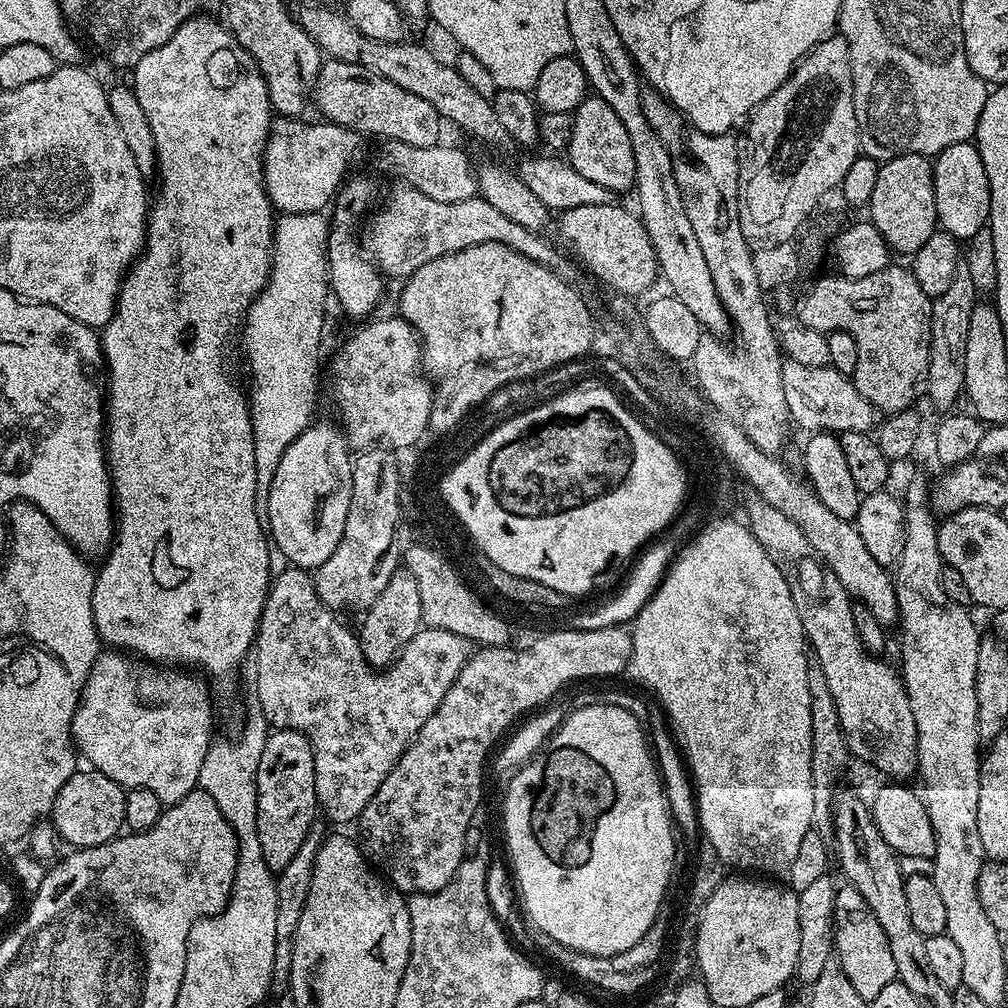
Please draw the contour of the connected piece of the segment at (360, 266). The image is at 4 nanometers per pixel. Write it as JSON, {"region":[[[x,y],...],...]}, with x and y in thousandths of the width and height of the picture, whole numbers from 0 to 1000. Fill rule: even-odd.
{"region":[[[349,179],[338,186],[332,199],[332,205],[337,205],[333,210],[333,220],[328,223],[323,243],[324,261],[327,267],[327,290],[331,298],[338,302],[349,313],[361,313],[374,309],[374,302],[381,294],[381,285],[378,271],[372,261],[363,253],[358,239],[353,230],[353,214],[345,206],[370,205],[369,197],[373,194],[373,187],[365,179]],[[353,230],[353,234],[352,234]],[[364,310],[368,310],[365,311]]]}

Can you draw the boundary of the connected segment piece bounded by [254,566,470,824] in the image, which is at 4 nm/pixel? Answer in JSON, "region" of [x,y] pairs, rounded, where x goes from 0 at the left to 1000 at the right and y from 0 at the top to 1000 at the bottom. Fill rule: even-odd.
{"region":[[[287,562],[280,566],[280,569],[276,569],[269,576],[266,592],[258,610],[258,620],[254,623],[252,654],[256,661],[256,673],[254,674],[256,696],[260,700],[263,712],[271,723],[287,722],[300,727],[301,730],[306,732],[308,740],[312,744],[312,780],[313,781],[313,797],[316,805],[320,809],[322,806],[333,817],[345,817],[348,813],[349,816],[356,814],[363,796],[367,796],[367,792],[371,792],[375,780],[379,780],[383,768],[393,759],[393,753],[405,743],[406,738],[415,728],[415,724],[419,724],[423,712],[427,712],[427,708],[431,708],[431,704],[435,704],[442,685],[446,685],[450,673],[454,673],[458,661],[465,653],[466,636],[454,629],[446,629],[446,625],[435,625],[434,623],[421,621],[418,622],[415,629],[411,629],[411,633],[407,633],[407,637],[403,637],[403,641],[399,644],[397,650],[384,663],[374,665],[363,657],[363,653],[359,649],[356,630],[350,624],[348,627],[333,611],[336,610],[330,604],[322,601],[315,593],[313,574],[303,564]]]}

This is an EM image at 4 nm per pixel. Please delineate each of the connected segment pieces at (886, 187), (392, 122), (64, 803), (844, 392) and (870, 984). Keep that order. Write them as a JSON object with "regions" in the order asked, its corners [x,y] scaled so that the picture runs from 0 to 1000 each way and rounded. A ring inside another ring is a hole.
{"regions":[[[[895,153],[886,159],[873,163],[871,181],[867,181],[867,192],[861,197],[859,210],[862,210],[864,222],[872,228],[875,236],[879,236],[881,245],[886,251],[901,250],[907,252],[930,229],[929,197],[927,196],[926,160],[915,153]]],[[[325,58],[318,63],[312,84],[312,107],[321,114],[318,116],[324,122],[337,123],[362,136],[381,135],[382,140],[394,139],[420,147],[438,139],[438,116],[423,97],[415,97],[415,93],[407,93],[407,89],[399,89],[399,85],[387,81],[387,77],[379,77],[379,73],[371,73],[347,62]]],[[[77,764],[64,773],[50,794],[50,816],[56,823],[57,830],[63,833],[72,842],[96,841],[105,837],[120,826],[124,818],[125,784],[113,774],[94,764]]],[[[779,356],[772,368],[775,393],[783,416],[801,429],[862,430],[870,420],[870,407],[851,389],[846,378],[835,372],[825,362],[819,364],[799,363],[794,359]]],[[[844,879],[830,880],[825,908],[825,936],[828,955],[837,963],[839,970],[843,970],[843,978],[847,978],[857,992],[864,994],[871,990],[872,984],[889,971],[883,935],[879,935],[879,927],[875,927],[875,919],[871,919],[871,911],[867,911],[863,899],[859,899],[855,887]]]]}

